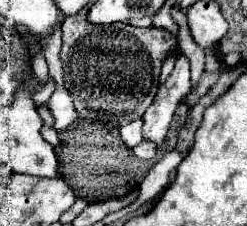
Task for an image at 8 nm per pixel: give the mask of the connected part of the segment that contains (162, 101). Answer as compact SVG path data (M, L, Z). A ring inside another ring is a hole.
M179 55L171 77L159 87L153 103L143 115L143 141L149 141L161 147L161 143L165 141L169 123L173 121L173 113L177 105L191 91L189 75L191 75L191 61L187 55Z

